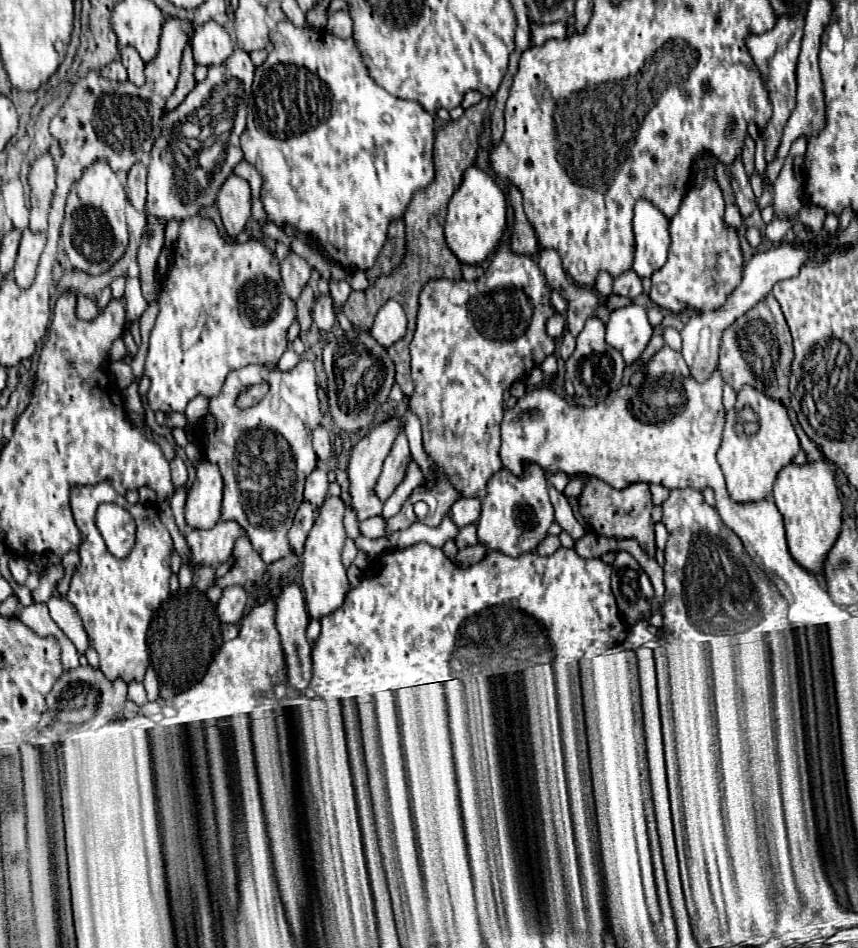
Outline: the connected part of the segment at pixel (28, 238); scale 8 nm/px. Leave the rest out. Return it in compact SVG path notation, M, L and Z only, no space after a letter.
M26 229L22 233L18 257L16 257L16 263L14 263L14 279L16 279L16 285L22 291L28 289L34 281L38 259L42 255L44 245L46 245L46 235L44 233L34 233L30 229Z

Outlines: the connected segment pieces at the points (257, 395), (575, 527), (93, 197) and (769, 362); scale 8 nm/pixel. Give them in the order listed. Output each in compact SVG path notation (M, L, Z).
M265 382L262 385L256 385L256 387L248 387L244 391L240 391L238 399L236 399L236 405L240 409L248 409L248 407L254 407L258 401L268 393L268 384Z
M550 485L550 503L552 503L552 507L554 507L554 519L556 519L556 523L564 529L564 531L568 531L568 535L574 539L574 541L578 541L580 537L584 537L584 527L580 525L580 521L574 517L574 513L572 513L572 507L568 505L568 501L566 501L566 497L560 493L560 491L556 491L552 485Z
M96 161L88 169L84 169L84 175L74 185L66 205L60 243L74 269L90 275L108 271L124 255L124 249L128 245L126 191L106 161Z
M768 295L766 299L756 303L756 307L748 309L744 315L740 315L740 319L736 319L736 323L732 323L732 327L728 327L728 331L724 331L724 339L720 343L720 371L722 371L724 381L736 393L744 385L750 385L750 387L756 387L758 391L764 391L768 397L784 403L784 407L790 413L792 423L796 427L800 447L806 453L806 459L808 461L818 461L818 459L828 461L826 455L820 451L820 447L802 431L802 427L798 425L796 413L792 411L790 391L788 391L790 365L792 365L792 337L790 337L790 329L786 325L786 319L780 311L778 301L774 299L774 295Z

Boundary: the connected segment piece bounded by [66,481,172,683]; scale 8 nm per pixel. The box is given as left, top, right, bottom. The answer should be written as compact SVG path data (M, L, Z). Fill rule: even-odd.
M100 481L98 485L76 485L70 493L70 503L84 541L80 545L80 567L72 577L66 599L74 603L84 621L88 637L100 655L102 673L112 681L116 677L122 677L126 683L132 679L142 681L150 661L146 633L154 611L168 599L170 589L170 533L162 523L156 521L156 517L150 517L158 515L154 507L142 503L130 505L112 489L108 481ZM100 503L116 503L128 509L136 521L136 543L130 555L124 559L110 555L100 531L94 525L94 509L98 509Z

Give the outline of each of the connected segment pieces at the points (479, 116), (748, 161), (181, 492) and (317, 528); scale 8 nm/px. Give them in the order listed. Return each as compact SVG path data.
M484 97L478 105L466 109L460 119L450 121L448 125L444 125L436 133L436 141L434 141L436 177L426 189L418 191L412 197L412 201L408 203L408 209L404 211L404 219L406 219L406 253L404 253L404 259L402 259L400 267L396 267L396 271L392 271L392 275L380 275L380 301L378 301L378 291L374 291L378 281L374 281L366 291L352 291L352 295L344 303L344 315L350 319L350 323L356 329L362 329L362 331L368 331L372 327L372 321L374 321L374 315L376 315L378 307L382 307L388 299L398 299L398 303L404 307L404 311L408 315L408 333L404 335L404 339L400 339L398 343L394 343L388 349L388 355L392 355L392 361L394 361L394 367L396 367L396 385L402 389L404 395L410 395L414 391L412 379L410 379L408 345L410 345L414 329L416 329L418 293L428 283L428 279L446 277L446 269L448 267L452 267L452 273L458 271L458 279L462 279L460 261L450 251L450 247L446 245L446 239L444 239L444 219L446 219L448 201L450 201L452 193L456 191L457 185L462 182L462 173L468 167L474 165L476 149L478 149L478 133L480 133L480 127L482 127L486 111L488 111L488 99Z
M747 135L746 143L744 143L744 149L742 149L742 163L744 163L744 169L748 177L752 175L754 171L754 154L755 154L755 141L752 141L752 137Z
M180 486L176 488L175 493L169 500L169 505L173 511L175 522L179 531L185 535L186 534L186 522L184 517L184 506L186 501L186 488L185 486Z
M326 495L324 503L318 507L318 519L312 525L304 553L302 553L302 583L306 593L306 609L312 619L322 619L324 615L330 615L344 603L344 597L350 589L346 569L342 565L342 547L346 541L346 533L342 527L342 515L344 515L344 503L340 497Z

